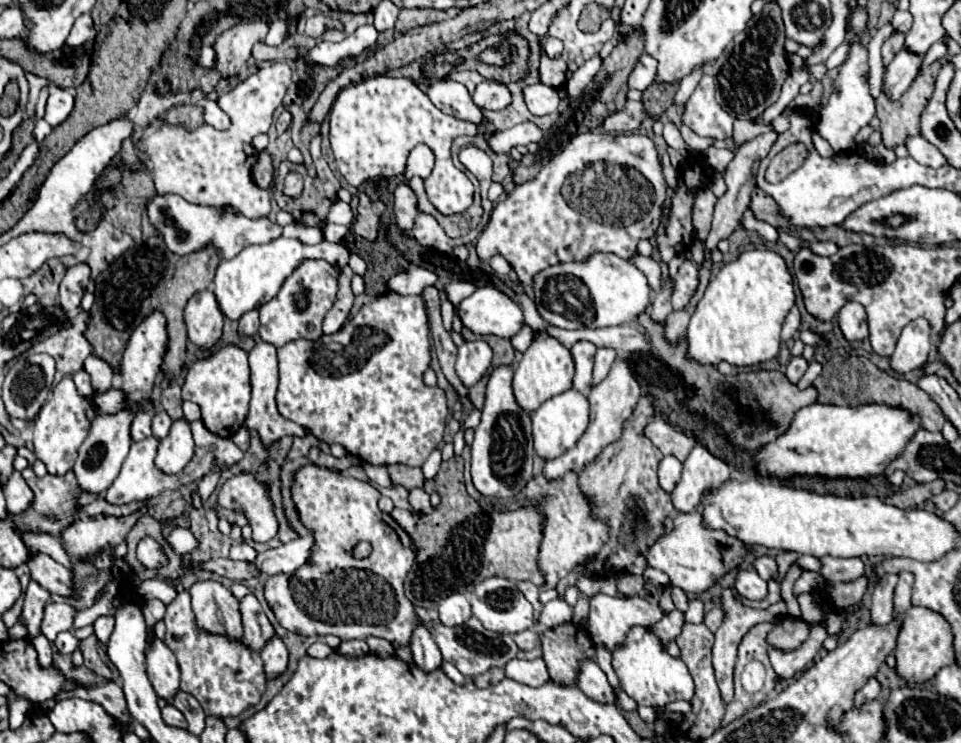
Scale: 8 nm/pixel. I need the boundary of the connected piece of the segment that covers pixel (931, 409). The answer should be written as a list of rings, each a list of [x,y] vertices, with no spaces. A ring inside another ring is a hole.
[[[833,357],[825,363],[821,375],[813,383],[819,391],[819,403],[833,403],[833,405],[861,405],[873,401],[885,401],[887,405],[905,405],[905,409],[913,413],[921,413],[923,429],[927,431],[941,431],[945,425],[945,415],[941,407],[931,399],[929,393],[921,391],[915,383],[907,379],[891,377],[889,373],[881,371],[865,357]]]

